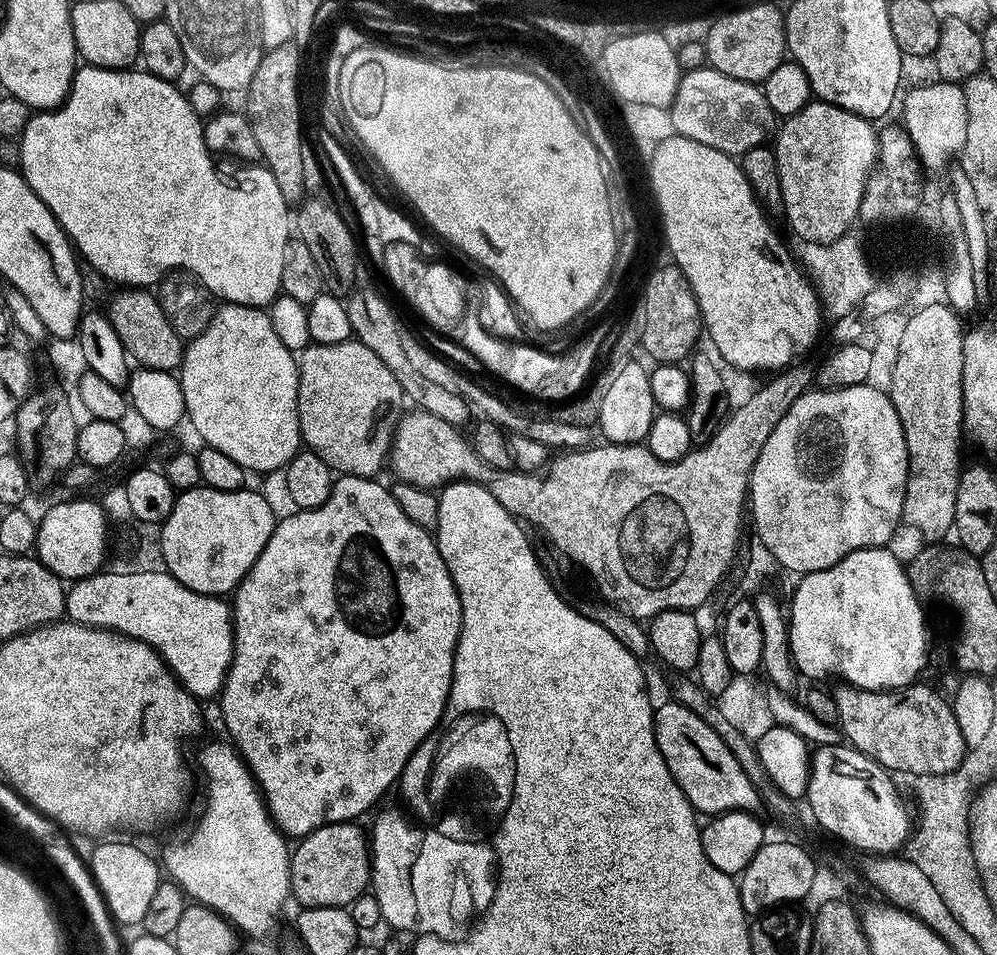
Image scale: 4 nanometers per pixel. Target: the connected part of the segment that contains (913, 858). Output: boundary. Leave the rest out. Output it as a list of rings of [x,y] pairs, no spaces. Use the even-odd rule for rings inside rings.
[[[959,769],[956,773],[944,777],[920,777],[915,779],[916,796],[920,810],[920,820],[916,824],[914,837],[906,845],[906,856],[918,870],[930,879],[938,895],[955,916],[967,912],[976,917],[976,908],[980,901],[980,884],[977,879],[968,880],[970,858],[964,855],[966,841],[971,839],[971,805],[974,785]],[[962,898],[968,900],[968,906],[962,905]]]

